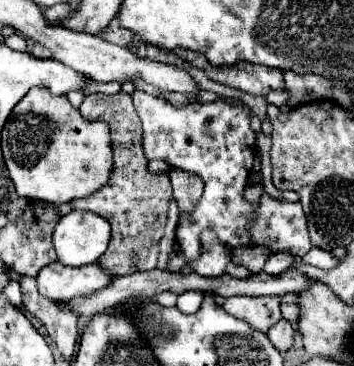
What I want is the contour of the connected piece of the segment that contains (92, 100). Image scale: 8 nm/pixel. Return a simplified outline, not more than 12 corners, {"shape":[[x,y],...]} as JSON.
{"shape":[[127,93],[87,95],[87,121],[111,129],[113,169],[97,193],[69,201],[105,217],[107,273],[157,265],[173,195],[149,173]]}

